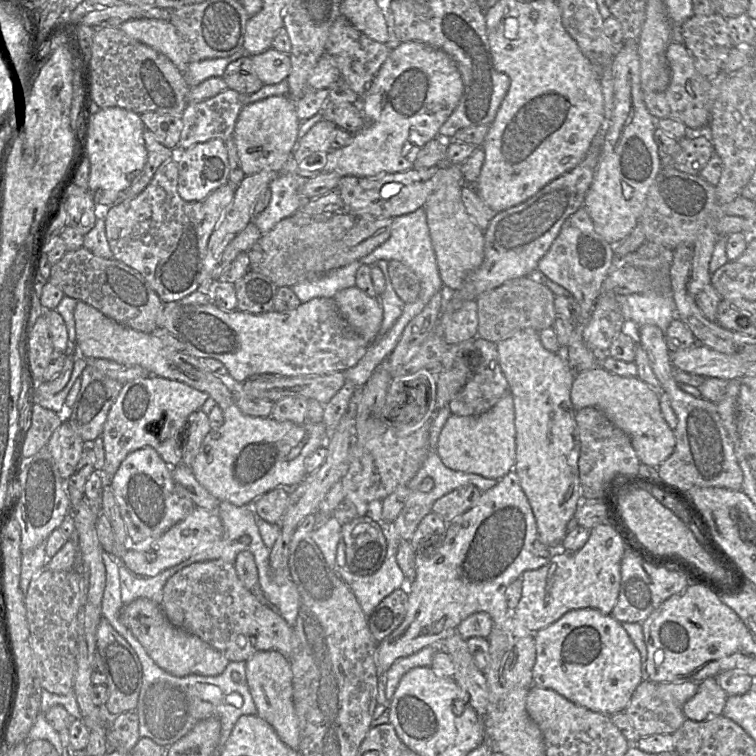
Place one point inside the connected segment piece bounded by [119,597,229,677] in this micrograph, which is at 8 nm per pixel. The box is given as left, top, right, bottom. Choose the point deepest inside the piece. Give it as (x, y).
(179, 653)

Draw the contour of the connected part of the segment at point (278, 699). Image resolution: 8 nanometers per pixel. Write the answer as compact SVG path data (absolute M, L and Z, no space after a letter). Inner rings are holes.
M276 650L259 651L246 661L246 678L257 715L274 728L283 743L298 750L299 728L293 702L293 675L289 658Z

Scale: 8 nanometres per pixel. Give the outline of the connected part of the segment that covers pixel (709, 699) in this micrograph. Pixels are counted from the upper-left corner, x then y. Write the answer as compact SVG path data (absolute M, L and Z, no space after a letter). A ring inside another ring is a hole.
M709 677L699 683L697 693L683 705L687 719L702 722L722 715L728 694L720 687L716 677Z

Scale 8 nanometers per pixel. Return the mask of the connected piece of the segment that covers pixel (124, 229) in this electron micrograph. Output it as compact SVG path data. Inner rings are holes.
M174 157L159 166L140 194L110 206L105 218L113 258L138 271L163 303L178 302L198 289L209 238L237 189L226 183L205 199L188 202L179 196L177 181Z

